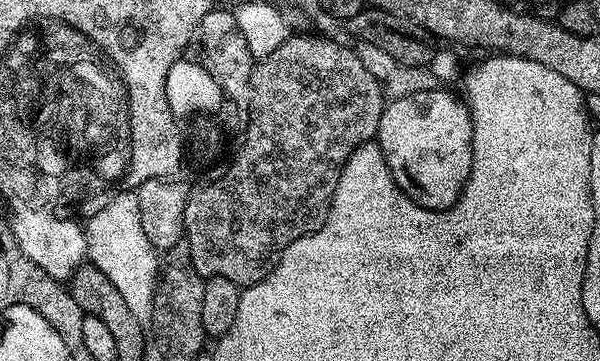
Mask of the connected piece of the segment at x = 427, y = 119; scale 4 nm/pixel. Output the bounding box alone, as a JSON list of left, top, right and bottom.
[377,88,473,209]

